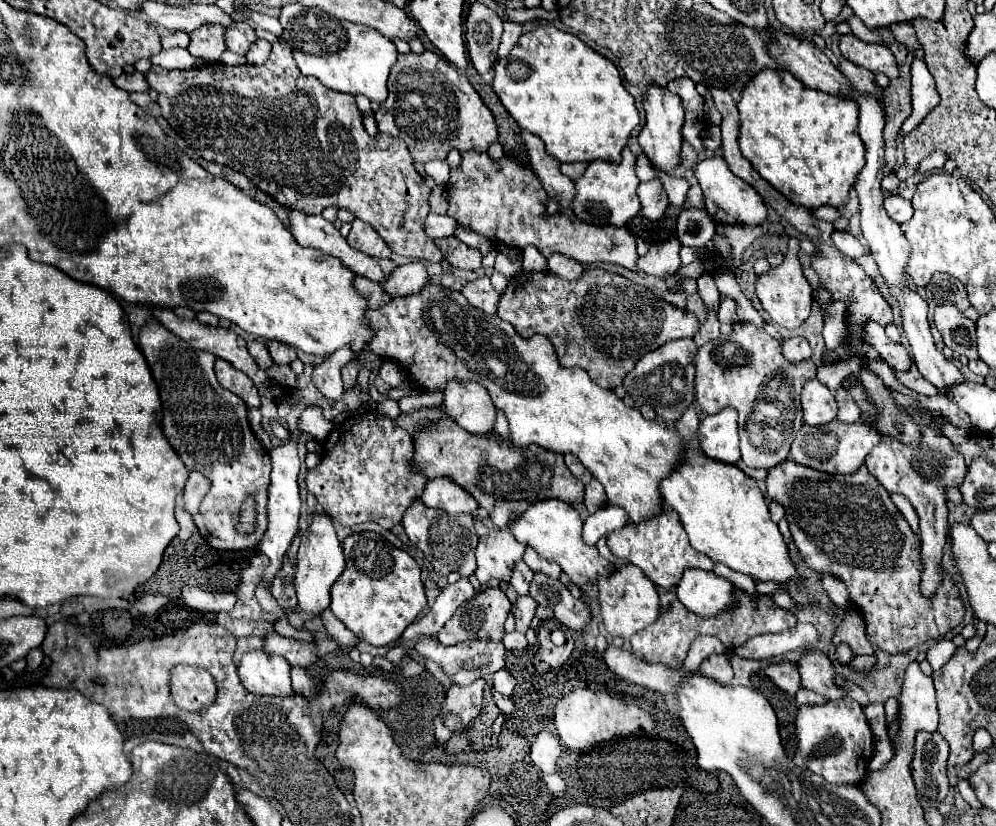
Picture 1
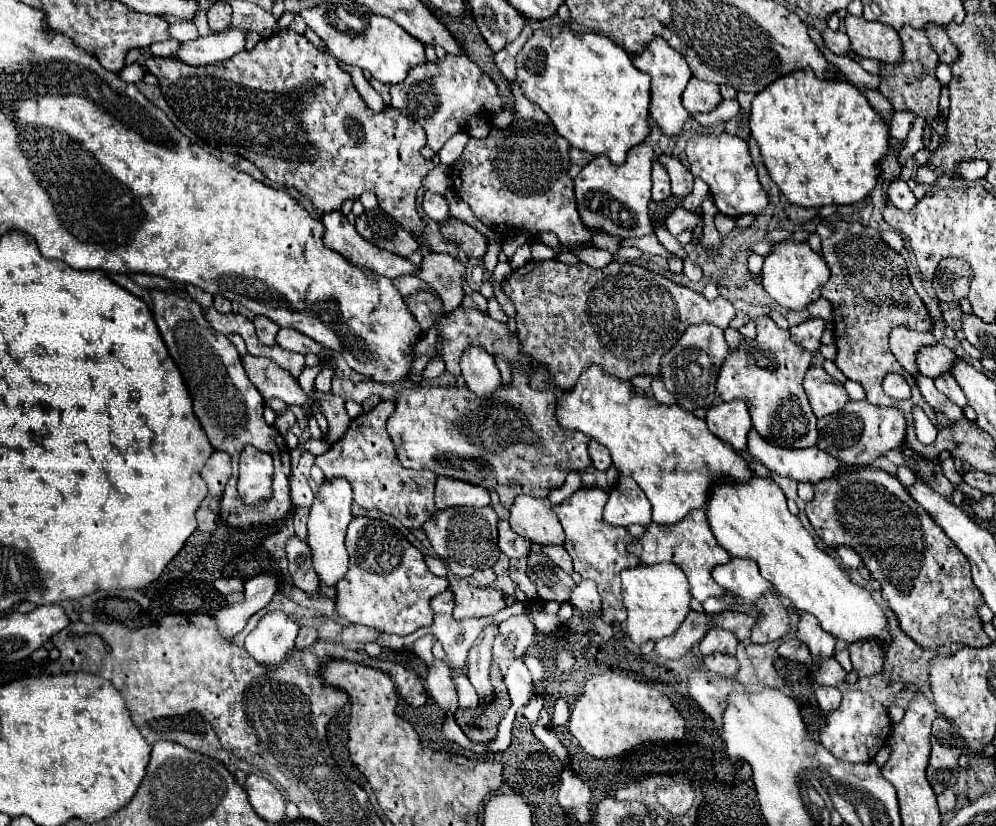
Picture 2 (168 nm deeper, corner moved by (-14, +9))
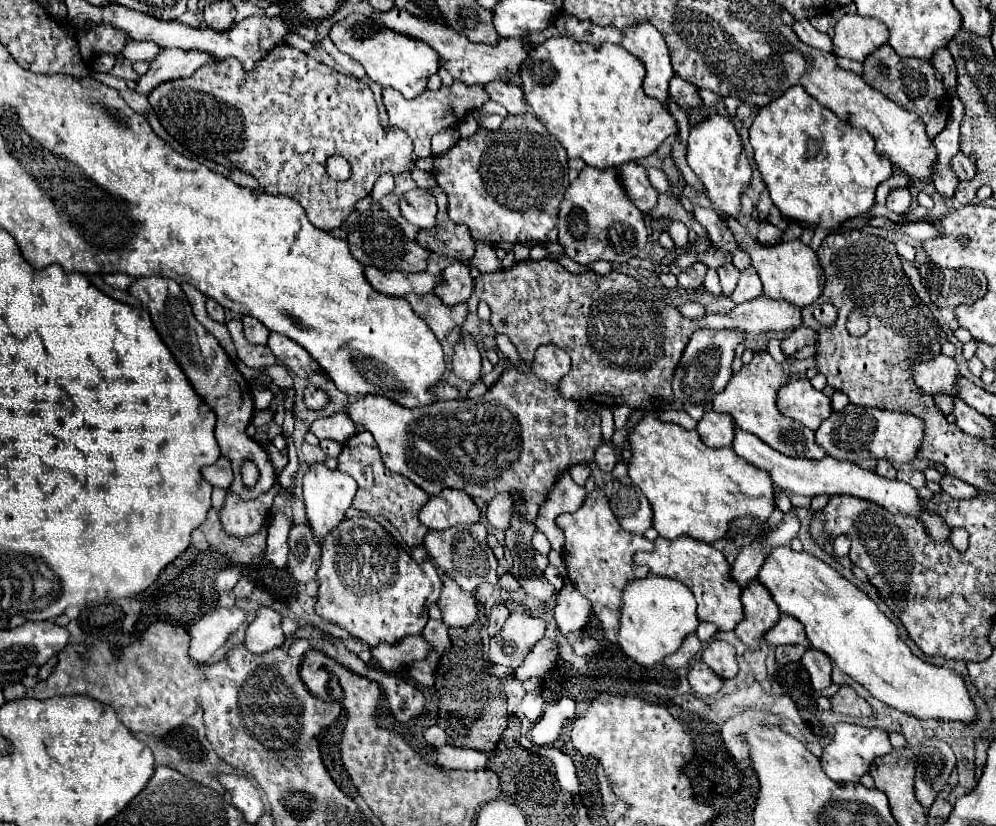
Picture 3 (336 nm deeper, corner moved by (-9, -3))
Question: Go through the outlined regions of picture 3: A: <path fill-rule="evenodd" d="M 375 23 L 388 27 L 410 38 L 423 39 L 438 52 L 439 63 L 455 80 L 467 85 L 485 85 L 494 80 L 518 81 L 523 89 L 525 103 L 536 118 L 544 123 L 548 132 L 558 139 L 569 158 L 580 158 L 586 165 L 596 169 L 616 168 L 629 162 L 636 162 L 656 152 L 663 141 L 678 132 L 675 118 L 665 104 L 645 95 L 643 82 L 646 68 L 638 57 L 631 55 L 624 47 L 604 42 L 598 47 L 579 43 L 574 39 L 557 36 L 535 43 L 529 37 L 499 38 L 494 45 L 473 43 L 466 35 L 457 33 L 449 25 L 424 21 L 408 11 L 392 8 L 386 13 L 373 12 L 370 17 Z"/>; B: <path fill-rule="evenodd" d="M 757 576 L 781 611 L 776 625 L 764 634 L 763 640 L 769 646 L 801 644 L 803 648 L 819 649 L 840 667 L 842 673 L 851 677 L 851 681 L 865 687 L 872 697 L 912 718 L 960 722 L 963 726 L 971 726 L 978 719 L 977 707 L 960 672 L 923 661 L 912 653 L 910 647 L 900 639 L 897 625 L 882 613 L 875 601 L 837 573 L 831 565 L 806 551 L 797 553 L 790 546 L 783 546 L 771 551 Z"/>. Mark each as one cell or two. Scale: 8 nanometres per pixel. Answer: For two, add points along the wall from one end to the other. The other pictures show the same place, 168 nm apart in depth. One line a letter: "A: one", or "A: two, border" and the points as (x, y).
A: two, border (536, 43), (520, 65), (518, 80)
B: two, border (781, 612), (790, 614), (801, 624), (805, 632), (805, 638), (811, 647)

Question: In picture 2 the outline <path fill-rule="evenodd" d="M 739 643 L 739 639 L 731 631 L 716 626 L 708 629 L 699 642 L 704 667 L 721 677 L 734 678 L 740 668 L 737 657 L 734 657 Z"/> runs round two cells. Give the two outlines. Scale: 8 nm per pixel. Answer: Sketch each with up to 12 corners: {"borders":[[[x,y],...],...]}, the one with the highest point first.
{"borders":[[[715,626],[699,642],[703,656],[735,656],[739,639]],[[716,652],[703,656],[704,667],[732,679],[739,673],[737,657]]]}

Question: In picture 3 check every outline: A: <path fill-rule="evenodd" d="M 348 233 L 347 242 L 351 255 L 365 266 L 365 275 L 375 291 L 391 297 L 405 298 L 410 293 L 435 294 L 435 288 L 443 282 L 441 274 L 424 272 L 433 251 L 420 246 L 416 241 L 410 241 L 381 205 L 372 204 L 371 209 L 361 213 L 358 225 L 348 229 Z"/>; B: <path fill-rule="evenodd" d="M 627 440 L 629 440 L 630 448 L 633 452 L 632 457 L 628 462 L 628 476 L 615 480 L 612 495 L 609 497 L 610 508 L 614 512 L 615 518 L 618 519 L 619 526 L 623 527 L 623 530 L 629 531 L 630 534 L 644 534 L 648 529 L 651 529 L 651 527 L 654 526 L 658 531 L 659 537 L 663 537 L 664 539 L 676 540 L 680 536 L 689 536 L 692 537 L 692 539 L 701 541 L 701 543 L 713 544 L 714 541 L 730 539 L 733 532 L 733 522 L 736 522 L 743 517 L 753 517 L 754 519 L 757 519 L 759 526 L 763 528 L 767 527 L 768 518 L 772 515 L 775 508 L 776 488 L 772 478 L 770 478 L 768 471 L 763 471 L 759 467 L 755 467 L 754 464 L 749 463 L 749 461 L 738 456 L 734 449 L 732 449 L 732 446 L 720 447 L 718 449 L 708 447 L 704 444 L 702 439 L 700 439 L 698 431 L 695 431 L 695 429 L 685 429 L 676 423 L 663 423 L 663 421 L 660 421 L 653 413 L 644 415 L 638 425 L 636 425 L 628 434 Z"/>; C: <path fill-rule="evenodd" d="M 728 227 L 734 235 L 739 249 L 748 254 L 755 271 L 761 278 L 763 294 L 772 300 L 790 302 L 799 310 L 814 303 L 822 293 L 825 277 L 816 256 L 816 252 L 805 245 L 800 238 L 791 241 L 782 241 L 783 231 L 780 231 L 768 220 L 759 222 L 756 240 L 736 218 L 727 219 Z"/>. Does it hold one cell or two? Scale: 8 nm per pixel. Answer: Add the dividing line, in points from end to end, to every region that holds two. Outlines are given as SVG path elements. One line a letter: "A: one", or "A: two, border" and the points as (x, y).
A: two, border (365, 266), (375, 266), (383, 271), (423, 272)
B: two, border (628, 475), (628, 478), (647, 499), (652, 509), (653, 525)
C: two, border (756, 241), (767, 245), (781, 242)

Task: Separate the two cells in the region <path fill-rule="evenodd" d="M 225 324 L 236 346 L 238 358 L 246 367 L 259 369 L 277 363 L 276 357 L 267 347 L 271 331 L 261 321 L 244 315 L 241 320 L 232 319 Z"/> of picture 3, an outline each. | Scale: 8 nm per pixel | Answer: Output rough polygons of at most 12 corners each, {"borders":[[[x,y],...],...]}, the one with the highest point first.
{"borders":[[[250,315],[241,318],[246,339],[265,345],[270,330]],[[241,320],[225,324],[246,367],[277,363],[267,344],[246,339]]]}

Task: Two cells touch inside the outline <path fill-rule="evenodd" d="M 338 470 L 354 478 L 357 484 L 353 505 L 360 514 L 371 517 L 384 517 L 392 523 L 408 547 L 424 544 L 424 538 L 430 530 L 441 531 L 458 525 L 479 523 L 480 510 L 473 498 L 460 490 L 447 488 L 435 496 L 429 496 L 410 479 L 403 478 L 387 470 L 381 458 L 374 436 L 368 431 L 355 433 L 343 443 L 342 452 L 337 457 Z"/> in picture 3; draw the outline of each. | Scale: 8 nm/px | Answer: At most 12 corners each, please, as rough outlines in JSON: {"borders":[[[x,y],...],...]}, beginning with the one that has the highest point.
{"borders":[[[362,431],[343,443],[338,470],[356,481],[360,514],[384,517],[408,547],[431,529],[429,495],[387,470]],[[447,488],[419,512],[428,529],[479,523],[470,495]]]}

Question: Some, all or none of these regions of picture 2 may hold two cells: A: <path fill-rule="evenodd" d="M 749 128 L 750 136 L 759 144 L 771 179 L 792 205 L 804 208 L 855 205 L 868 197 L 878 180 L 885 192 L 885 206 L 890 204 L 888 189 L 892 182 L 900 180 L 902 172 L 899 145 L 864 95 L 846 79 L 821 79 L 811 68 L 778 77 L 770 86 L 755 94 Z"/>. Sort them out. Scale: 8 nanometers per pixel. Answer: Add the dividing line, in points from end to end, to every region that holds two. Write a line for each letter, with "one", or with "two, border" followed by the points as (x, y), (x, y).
A: two, border (889, 133), (887, 136), (887, 150), (877, 163), (878, 179)

